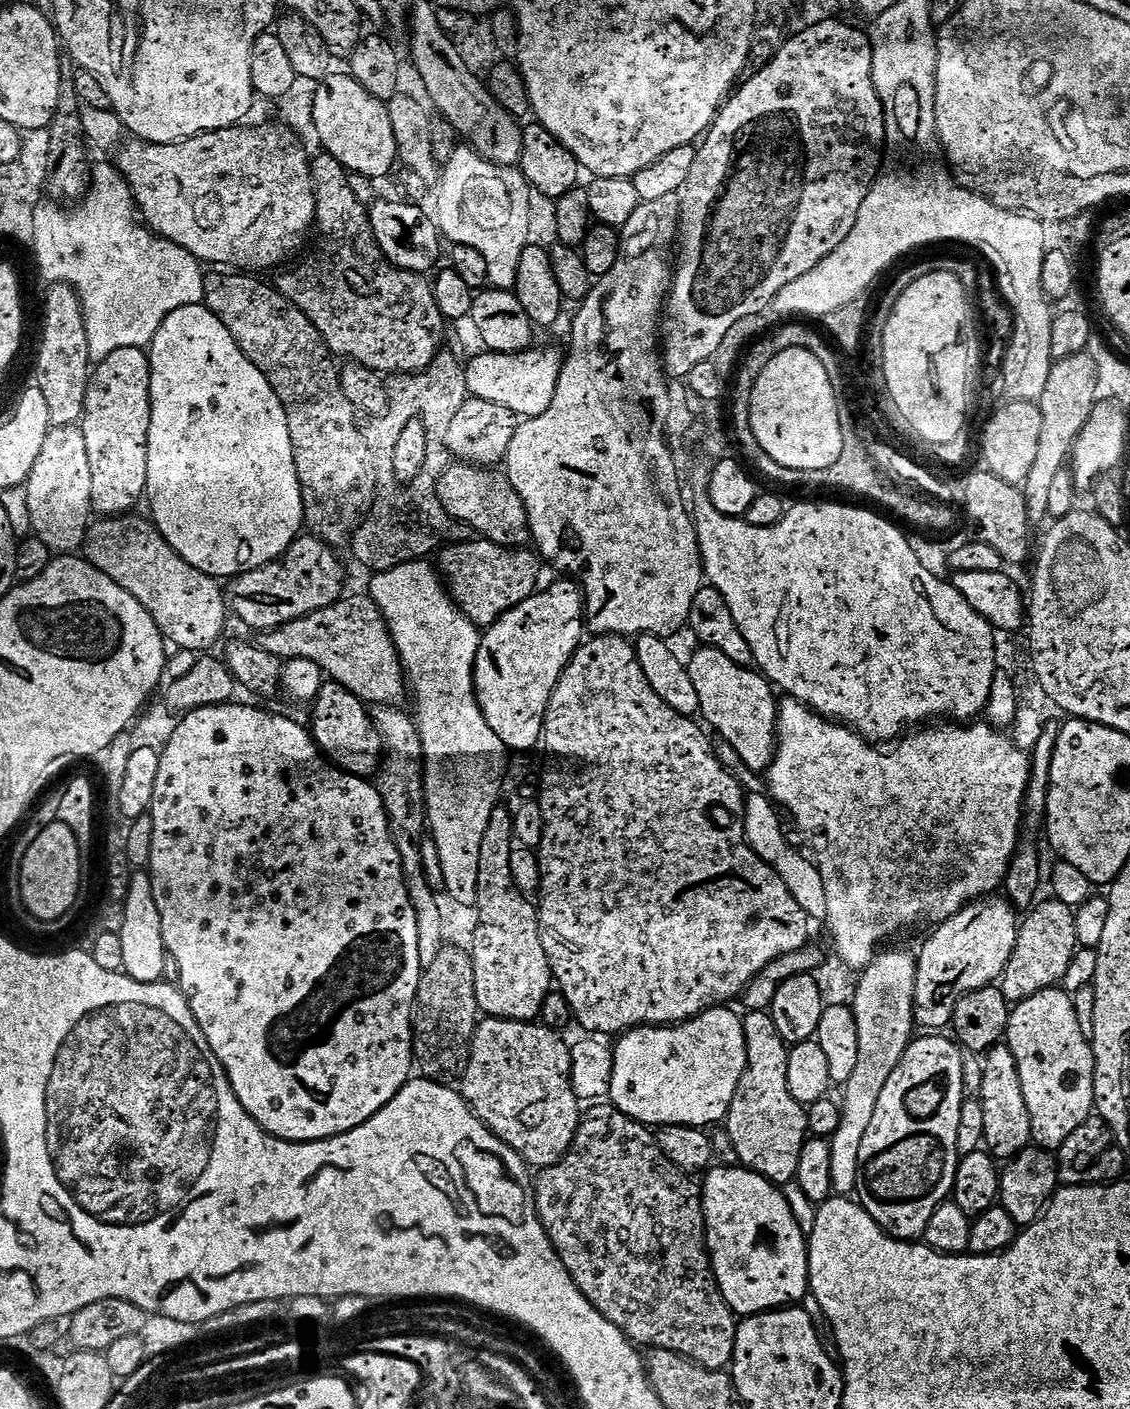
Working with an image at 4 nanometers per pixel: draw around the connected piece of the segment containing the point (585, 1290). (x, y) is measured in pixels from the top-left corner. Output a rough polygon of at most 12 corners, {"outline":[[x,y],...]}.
{"outline":[[576,1115],[536,1216],[633,1344],[711,1372],[738,1320],[637,1133]]}

